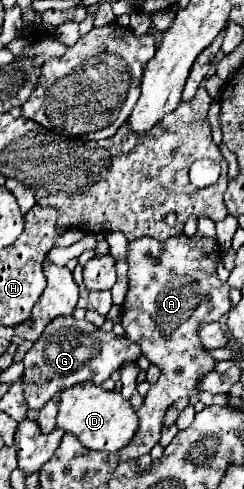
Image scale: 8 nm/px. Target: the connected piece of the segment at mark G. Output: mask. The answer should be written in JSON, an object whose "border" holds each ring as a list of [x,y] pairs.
{"border":[[[73,315],[53,319],[39,341],[25,355],[25,373],[21,383],[25,387],[25,401],[29,409],[41,409],[57,393],[85,381],[101,385],[111,377],[113,371],[121,367],[123,361],[135,361],[141,355],[141,349],[127,341],[125,337],[115,337],[113,333],[103,333],[101,329],[91,327],[87,321],[77,321]]]}

